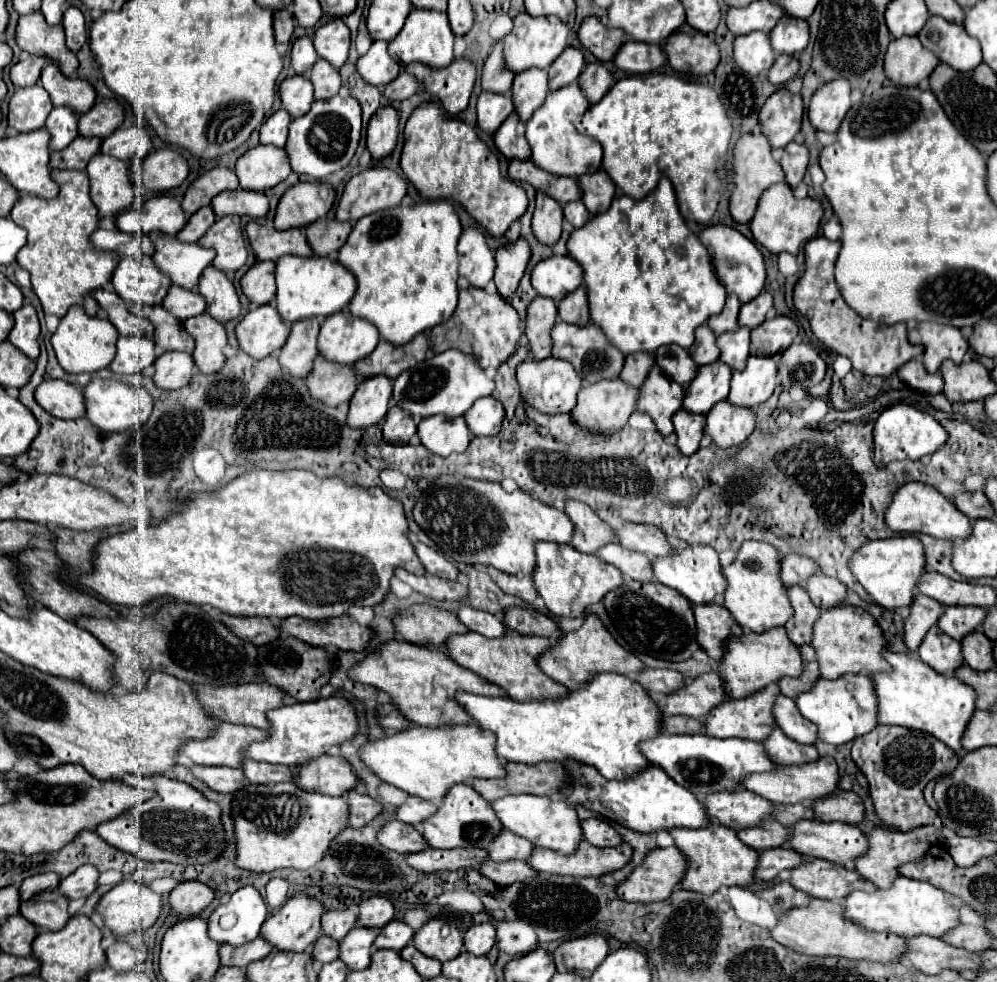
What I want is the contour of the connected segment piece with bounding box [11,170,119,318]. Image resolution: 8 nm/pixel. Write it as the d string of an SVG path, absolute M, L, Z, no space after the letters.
M51 170L51 178L59 184L59 194L53 200L23 194L11 210L11 220L27 230L27 244L17 254L19 268L31 274L33 292L43 304L45 314L63 318L73 304L81 304L89 316L99 312L99 304L89 298L89 292L111 282L117 266L117 254L95 252L89 236L97 228L97 208L89 198L89 178L83 172Z

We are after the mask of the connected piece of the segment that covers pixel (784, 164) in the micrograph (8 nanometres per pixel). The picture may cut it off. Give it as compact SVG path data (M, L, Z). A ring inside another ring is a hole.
M789 142L785 148L783 148L783 156L779 160L783 172L785 172L785 182L795 188L803 176L805 176L805 170L807 170L807 162L809 162L809 152L803 144L797 144L797 142Z

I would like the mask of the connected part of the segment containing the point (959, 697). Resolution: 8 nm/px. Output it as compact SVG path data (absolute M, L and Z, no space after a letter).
M885 652L883 656L889 660L893 670L889 674L873 676L879 698L879 724L905 726L933 734L937 740L953 748L957 756L961 756L961 736L965 734L965 724L969 724L975 712L977 692L973 686L957 680L957 676L943 676L909 654Z

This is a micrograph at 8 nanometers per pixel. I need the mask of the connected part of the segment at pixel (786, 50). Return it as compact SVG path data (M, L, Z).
M783 16L775 28L769 32L769 44L775 54L799 56L809 42L809 24L807 20Z

